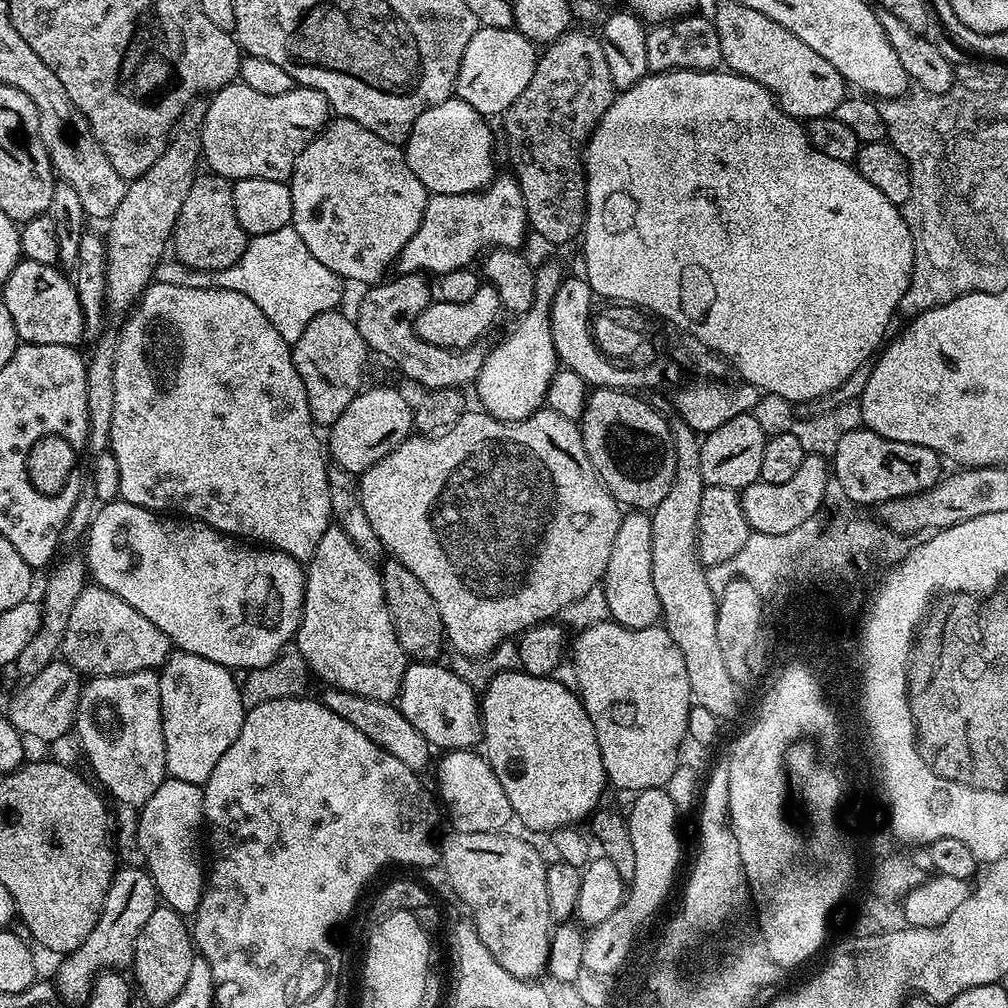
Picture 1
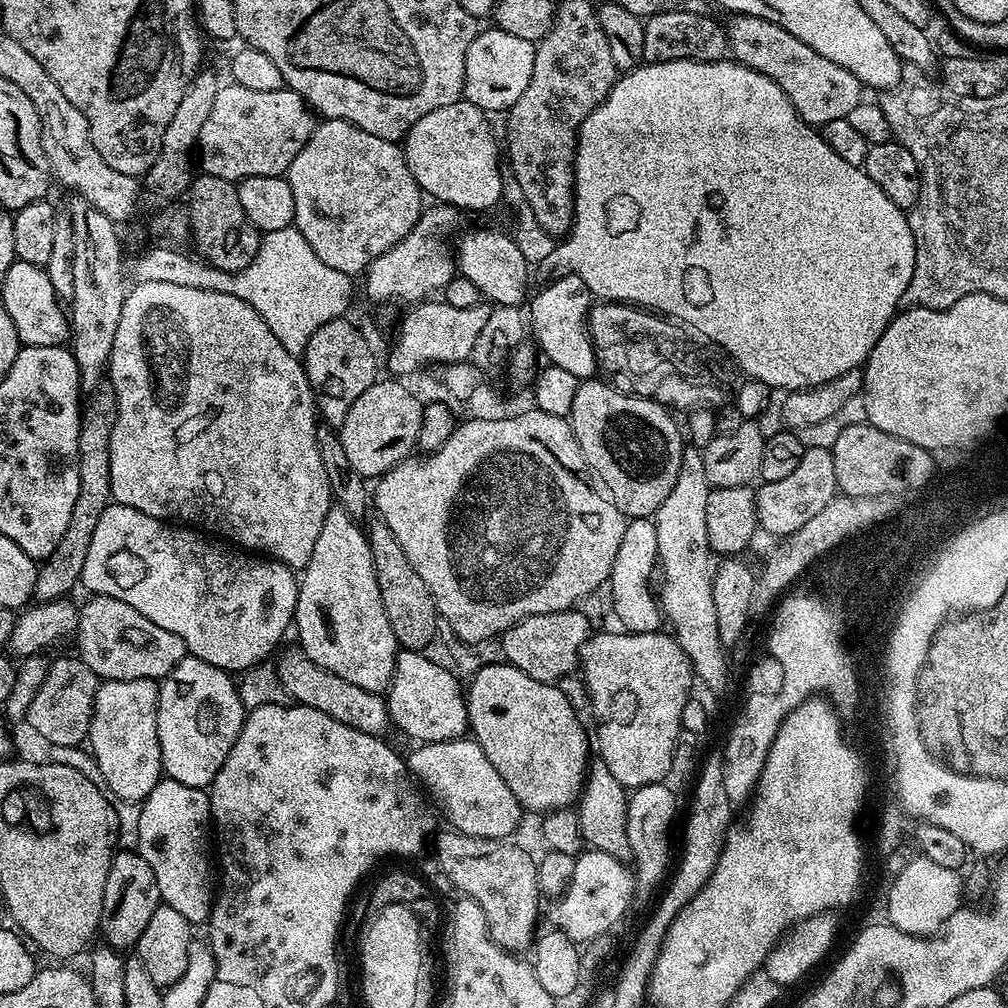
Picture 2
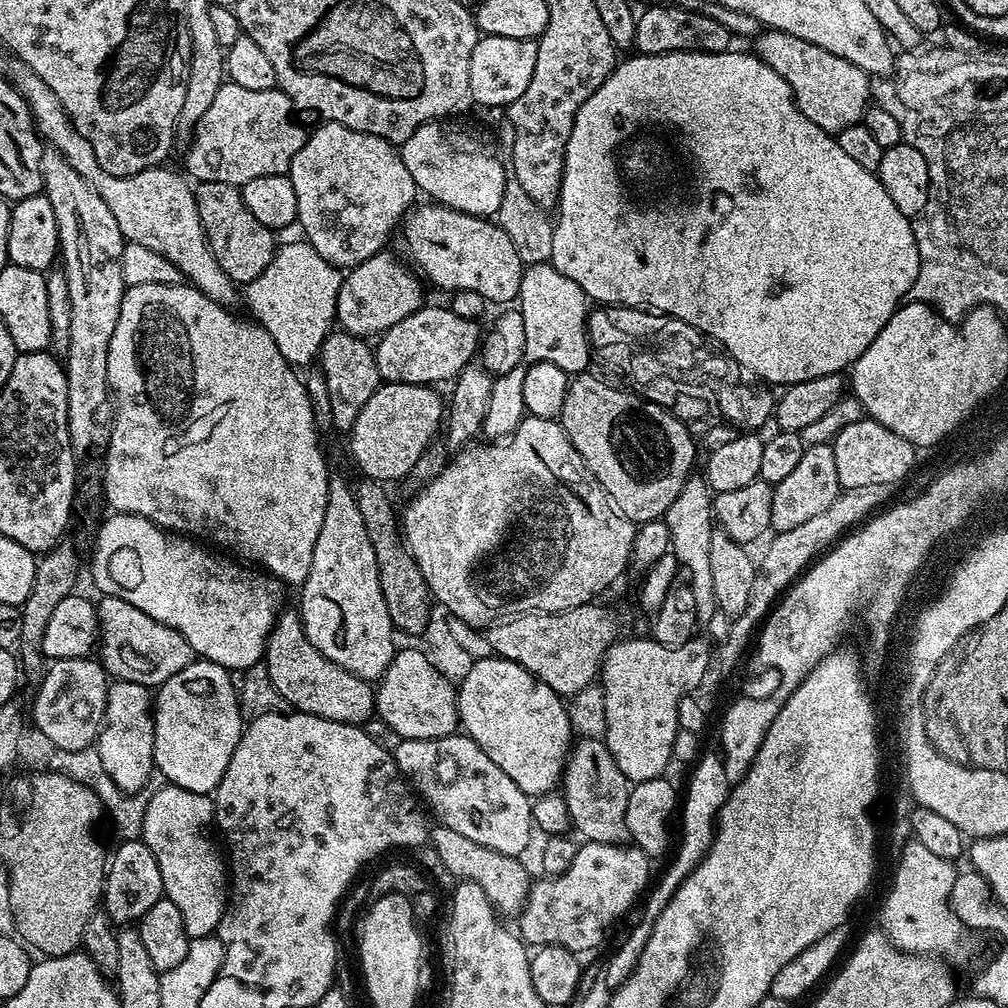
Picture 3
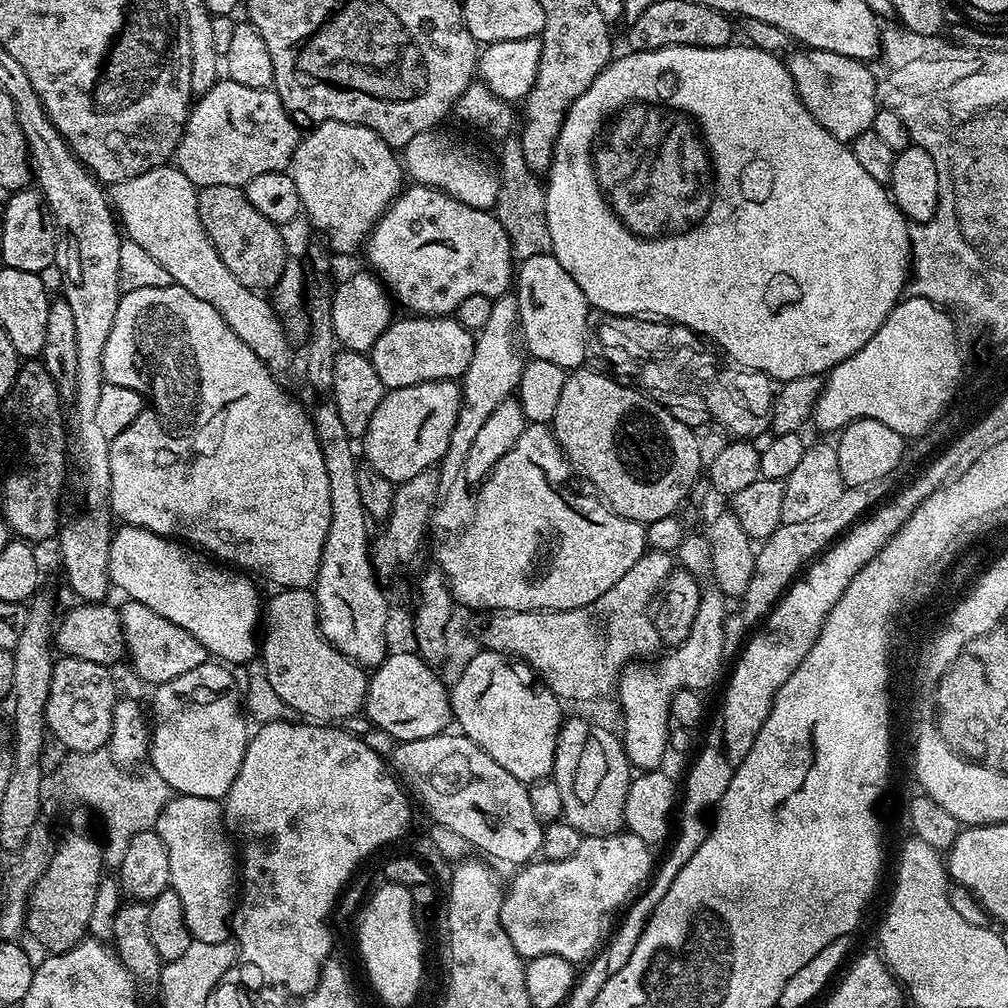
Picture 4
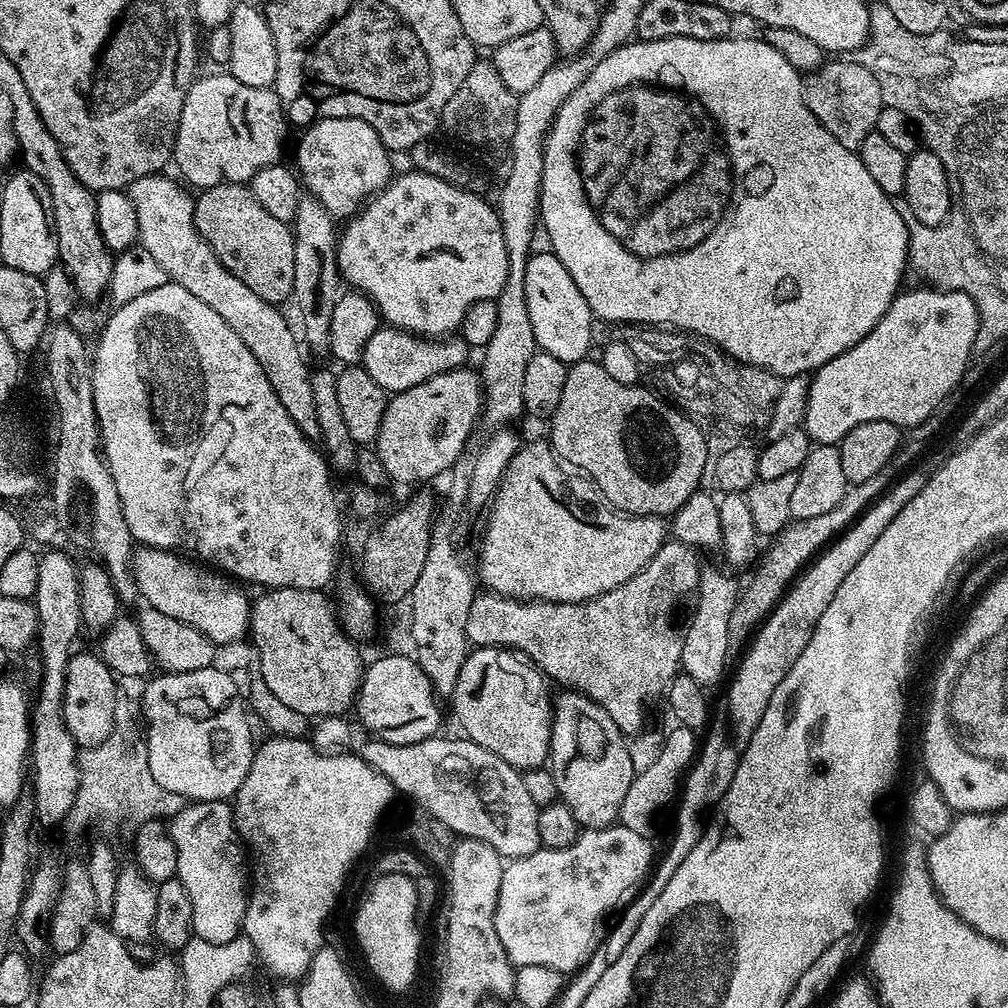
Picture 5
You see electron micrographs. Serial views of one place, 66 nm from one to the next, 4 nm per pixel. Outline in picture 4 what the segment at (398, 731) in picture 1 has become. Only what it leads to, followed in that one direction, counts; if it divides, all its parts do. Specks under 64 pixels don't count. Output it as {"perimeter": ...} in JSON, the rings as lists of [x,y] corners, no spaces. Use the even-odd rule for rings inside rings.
{"perimeter":[[[286,588],[275,593],[277,596],[272,601],[267,601],[266,611],[262,616],[262,659],[265,664],[266,678],[270,680],[275,693],[279,698],[286,702],[287,706],[296,711],[297,717],[303,718],[308,722],[344,722],[340,720],[348,720],[351,716],[361,715],[364,699],[368,693],[368,677],[369,673],[365,671],[359,664],[355,664],[350,658],[343,656],[334,645],[324,637],[320,632],[320,619],[316,613],[316,597],[311,591],[302,588]]]}

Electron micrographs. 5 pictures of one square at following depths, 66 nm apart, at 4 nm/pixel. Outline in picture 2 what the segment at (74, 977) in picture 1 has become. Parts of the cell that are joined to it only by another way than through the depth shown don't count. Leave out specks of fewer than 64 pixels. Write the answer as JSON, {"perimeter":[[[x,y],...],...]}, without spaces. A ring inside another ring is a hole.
{"perimeter":[[[117,851],[113,855],[110,874],[106,874],[106,894],[102,898],[98,932],[103,943],[117,950],[135,949],[138,938],[142,938],[142,930],[146,930],[154,910],[158,910],[162,903],[158,894],[158,881],[154,878],[154,870],[150,870],[150,862],[146,862],[139,851],[131,851]]]}

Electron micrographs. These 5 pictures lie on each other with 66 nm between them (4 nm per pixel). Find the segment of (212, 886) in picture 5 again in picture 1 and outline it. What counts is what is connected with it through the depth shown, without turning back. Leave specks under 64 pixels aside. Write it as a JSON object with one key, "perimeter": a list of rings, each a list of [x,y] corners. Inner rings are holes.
{"perimeter":[[[166,778],[145,804],[139,805],[140,817],[136,820],[136,840],[144,851],[143,863],[152,876],[156,895],[167,907],[181,914],[195,913],[198,902],[204,893],[206,883],[206,844],[202,839],[204,819],[204,790],[194,782],[182,782]]]}

